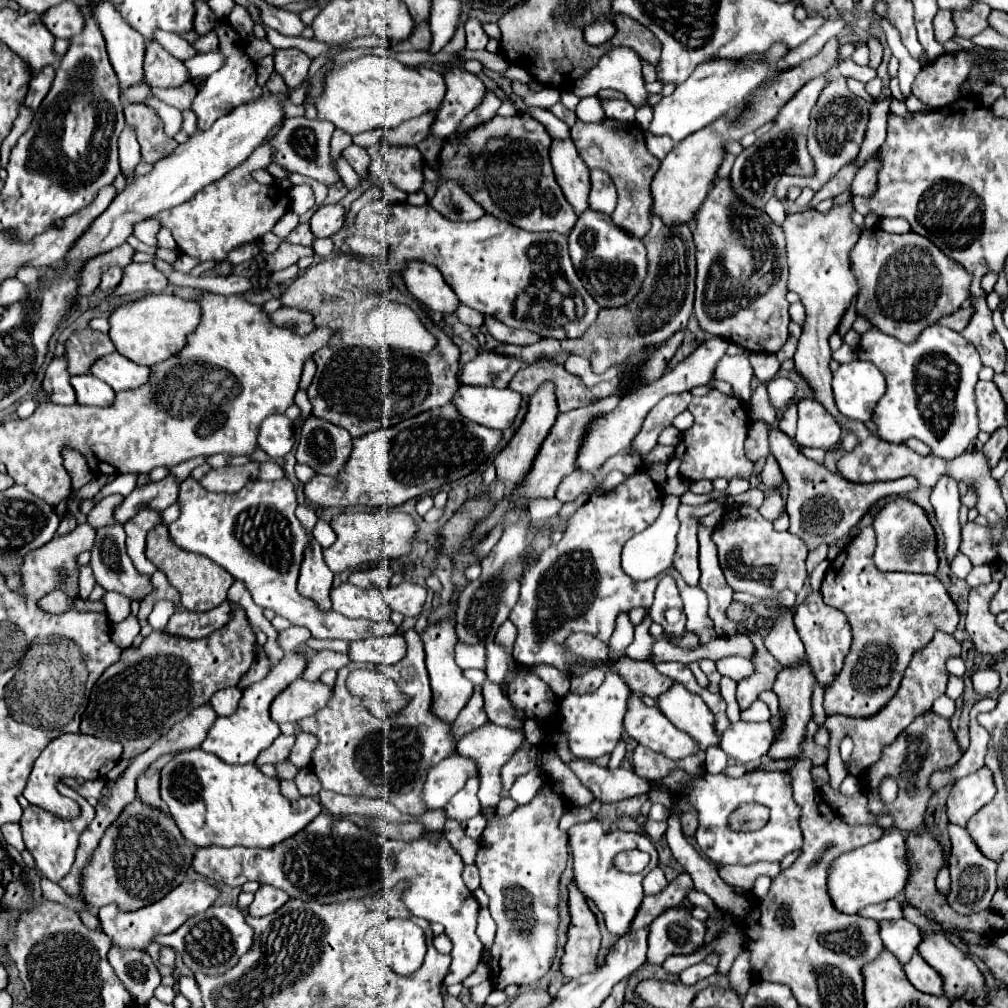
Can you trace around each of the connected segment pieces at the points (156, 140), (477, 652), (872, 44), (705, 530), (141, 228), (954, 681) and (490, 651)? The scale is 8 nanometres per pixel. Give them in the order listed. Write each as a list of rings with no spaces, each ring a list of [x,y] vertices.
[[[128,103],[124,107],[126,123],[134,129],[142,147],[142,159],[154,163],[174,149],[174,139],[164,133],[164,125],[158,113],[146,103]]]
[[[456,645],[456,661],[462,669],[484,669],[484,645]]]
[[[872,37],[868,41],[868,47],[870,47],[870,67],[872,69],[878,69],[880,61],[882,61],[882,45],[880,45],[878,37]]]
[[[698,523],[698,543],[700,543],[700,587],[708,593],[710,609],[708,617],[714,621],[714,629],[722,637],[734,637],[738,625],[726,617],[726,609],[732,603],[732,589],[728,587],[724,573],[718,565],[716,545],[712,541],[712,529]]]
[[[152,219],[152,221],[140,221],[138,225],[134,225],[134,235],[142,243],[146,243],[150,247],[156,247],[156,233],[160,231],[160,227],[162,227],[162,223],[156,221],[156,219]]]
[[[950,675],[950,677],[948,677],[948,689],[946,689],[948,697],[950,697],[950,699],[958,699],[958,697],[962,695],[962,691],[964,691],[964,681],[962,681],[960,677]]]
[[[486,643],[486,673],[492,683],[502,683],[504,675],[508,671],[506,665],[506,653],[496,643]]]

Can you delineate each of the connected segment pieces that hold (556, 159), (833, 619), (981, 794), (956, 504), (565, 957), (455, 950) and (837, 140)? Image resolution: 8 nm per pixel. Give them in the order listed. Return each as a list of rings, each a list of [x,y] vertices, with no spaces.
[[[554,139],[550,145],[550,161],[558,185],[562,187],[566,199],[574,205],[576,213],[588,207],[590,191],[590,169],[580,159],[574,143],[570,139]]]
[[[812,591],[796,607],[794,625],[796,625],[796,631],[798,631],[804,647],[806,647],[806,661],[808,661],[816,681],[822,683],[822,687],[828,687],[832,683],[832,679],[838,675],[842,661],[844,661],[844,655],[848,653],[850,643],[852,643],[852,633],[850,633],[848,621],[844,619],[844,615],[840,611],[824,605],[820,591]]]
[[[982,767],[962,779],[958,779],[948,795],[946,801],[946,813],[950,823],[956,823],[960,827],[966,827],[966,821],[986,803],[992,801],[996,793],[992,771],[988,767]]]
[[[942,475],[936,487],[932,489],[930,503],[934,505],[938,523],[946,537],[946,555],[948,561],[958,553],[960,547],[960,523],[958,523],[958,509],[960,509],[960,493],[954,477]]]
[[[576,883],[568,885],[570,897],[570,925],[566,933],[564,953],[560,957],[560,971],[564,977],[574,979],[596,967],[596,955],[600,949],[600,929],[594,913],[590,911],[586,897],[580,893]]]
[[[320,813],[302,831],[270,849],[198,847],[194,851],[192,869],[228,887],[242,887],[246,881],[258,881],[286,891],[292,899],[320,903],[364,899],[386,887],[396,887],[398,883],[408,881],[410,887],[402,893],[408,911],[412,911],[414,917],[444,925],[444,933],[452,941],[452,961],[444,985],[462,983],[482,959],[482,941],[476,935],[480,905],[464,885],[460,877],[464,869],[462,857],[452,849],[444,833],[432,841],[424,837],[396,841],[358,827],[348,819]]]
[[[844,77],[832,79],[820,93],[814,109],[812,109],[812,123],[810,123],[810,155],[814,161],[814,173],[808,177],[808,183],[800,183],[800,179],[792,179],[792,175],[782,175],[776,187],[776,197],[784,199],[786,191],[796,185],[796,187],[810,187],[812,191],[820,191],[824,183],[828,183],[844,165],[852,163],[860,151],[860,145],[866,137],[866,125],[868,125],[870,109],[868,103],[846,87]]]

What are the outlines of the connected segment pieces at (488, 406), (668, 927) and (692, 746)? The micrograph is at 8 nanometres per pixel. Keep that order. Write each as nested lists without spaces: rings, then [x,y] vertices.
[[[460,385],[452,397],[452,403],[466,419],[490,427],[490,429],[506,429],[520,407],[520,393],[512,389],[496,389],[496,387],[472,387]]]
[[[672,909],[650,923],[648,961],[660,965],[668,955],[690,955],[704,943],[704,921],[696,921],[690,911]]]
[[[632,693],[628,701],[624,731],[640,745],[674,761],[700,753],[698,743],[688,733],[674,727],[664,715],[660,715],[660,711],[656,711],[656,707],[646,707],[636,693]]]

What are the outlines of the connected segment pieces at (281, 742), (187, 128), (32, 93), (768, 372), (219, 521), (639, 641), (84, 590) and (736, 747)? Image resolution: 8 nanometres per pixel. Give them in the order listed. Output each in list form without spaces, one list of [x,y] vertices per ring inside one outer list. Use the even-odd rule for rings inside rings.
[[[280,735],[280,737],[276,737],[276,741],[274,741],[268,749],[264,749],[264,751],[258,755],[256,765],[258,765],[258,767],[264,765],[264,763],[272,763],[272,765],[276,765],[278,761],[284,761],[286,755],[290,753],[294,741],[296,741],[294,735],[288,735],[288,737],[286,737],[286,735]]]
[[[186,110],[182,111],[183,123],[181,127],[181,131],[185,131],[190,136],[198,133],[197,127],[197,118],[192,111]]]
[[[46,67],[44,71],[40,71],[40,75],[34,75],[24,105],[26,105],[28,109],[36,111],[36,109],[40,107],[42,99],[48,95],[52,81],[54,81],[54,67]]]
[[[752,353],[752,367],[754,367],[754,377],[760,383],[768,383],[780,369],[780,361],[776,355],[768,353]]]
[[[188,477],[186,481],[182,481],[178,503],[182,507],[182,513],[176,521],[172,521],[168,525],[170,539],[180,549],[204,555],[204,557],[212,559],[214,563],[218,563],[220,567],[224,567],[236,581],[242,581],[246,585],[246,589],[250,591],[254,603],[260,605],[262,609],[272,609],[276,615],[288,619],[292,625],[308,627],[312,631],[312,637],[318,637],[318,639],[338,637],[338,639],[354,641],[354,639],[368,639],[368,637],[342,637],[342,635],[372,635],[372,637],[376,637],[376,635],[396,633],[396,627],[394,627],[392,621],[372,623],[368,619],[348,619],[348,617],[344,617],[336,611],[322,613],[322,611],[316,611],[316,607],[312,607],[312,603],[308,603],[308,599],[298,595],[296,575],[300,573],[300,563],[304,559],[304,549],[310,545],[312,533],[308,533],[294,515],[294,509],[298,507],[298,499],[296,499],[294,485],[286,477],[280,479],[280,481],[260,481],[260,479],[248,481],[240,491],[236,491],[232,495],[202,491],[202,487],[194,479]]]
[[[646,615],[646,619],[635,626],[634,641],[626,649],[627,656],[635,660],[647,660],[650,657],[654,644],[654,640],[649,634],[651,624],[652,620]]]
[[[80,567],[80,599],[82,601],[88,601],[94,585],[96,585],[96,581],[94,581],[92,569],[90,567]]]
[[[738,721],[738,723],[732,723],[722,733],[720,747],[728,757],[740,763],[750,763],[750,761],[754,763],[768,753],[772,741],[774,741],[774,735],[768,721],[764,723]]]

